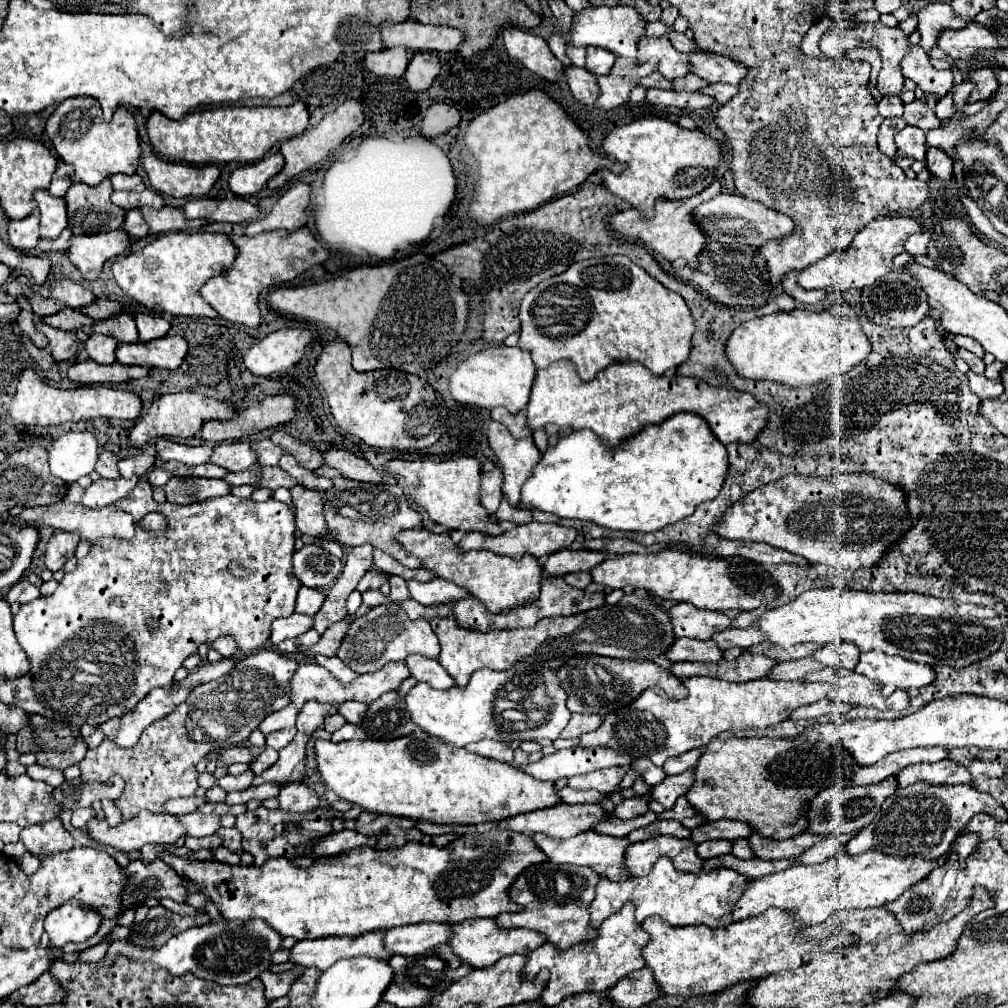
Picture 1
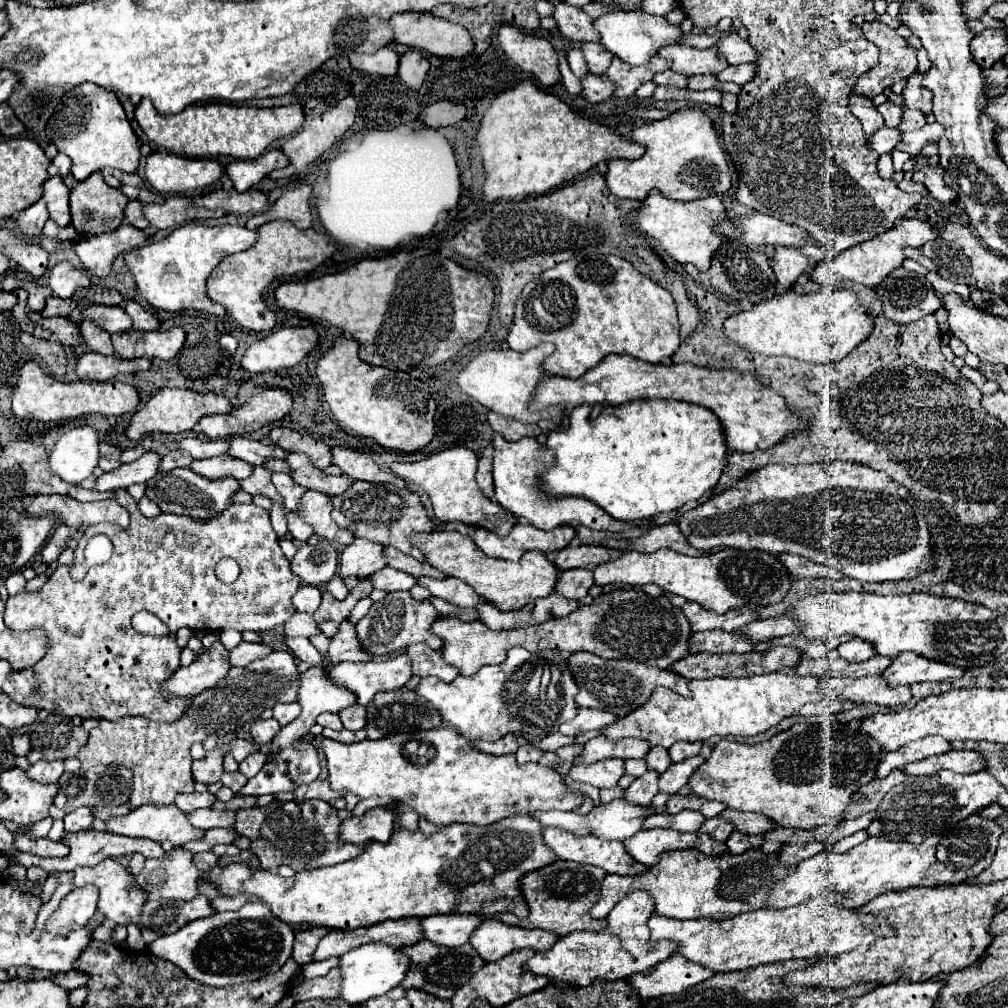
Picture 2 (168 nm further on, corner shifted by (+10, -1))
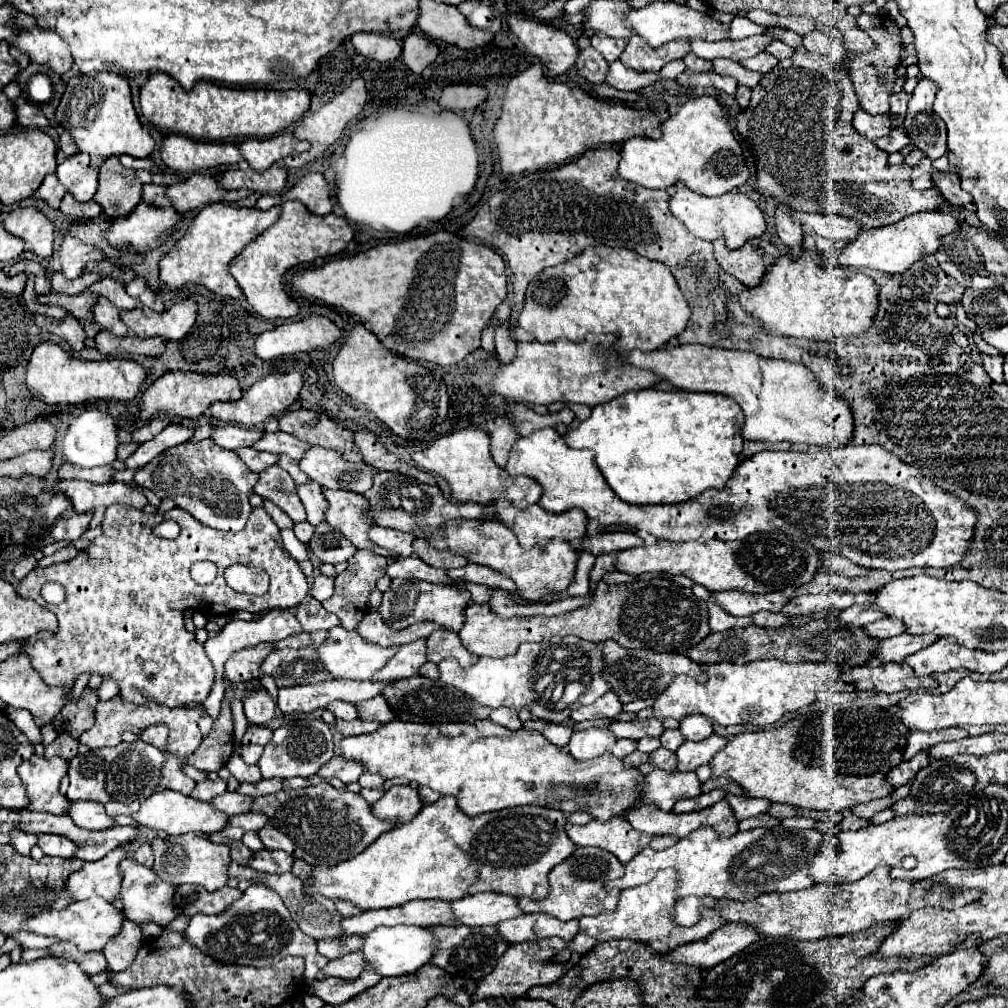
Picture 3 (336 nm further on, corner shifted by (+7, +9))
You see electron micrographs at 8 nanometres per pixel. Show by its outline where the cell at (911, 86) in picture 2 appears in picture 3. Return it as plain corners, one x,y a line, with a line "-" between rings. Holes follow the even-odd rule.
921,79
913,91
913,99
909,101
907,119
905,119
905,133
911,139
911,145
921,149
931,161
939,159
947,151
947,147
943,145
933,145
933,143
945,143
947,139
947,133
943,133
943,123
941,119
935,117
933,111
935,95
937,95
937,83
929,79
-
929,125
935,131
929,131
-
929,133
933,135
931,139
935,141
929,141

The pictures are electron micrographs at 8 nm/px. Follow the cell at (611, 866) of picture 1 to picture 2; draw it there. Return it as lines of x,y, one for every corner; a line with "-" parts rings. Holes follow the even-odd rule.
544,829
542,831
544,843
556,853
562,861
576,861
576,863
590,863
602,867
606,873
616,875
640,875
646,867
634,861
622,841
606,841
594,835
586,837
572,837
572,833
562,833
562,829

